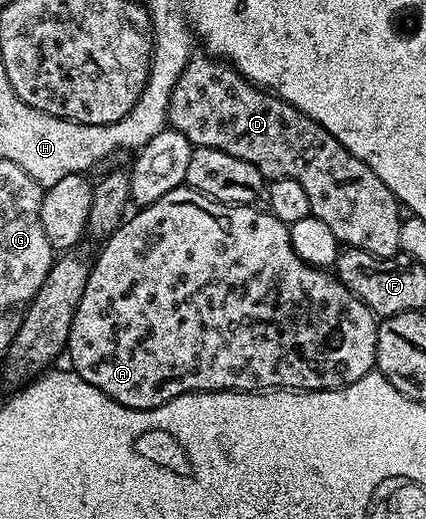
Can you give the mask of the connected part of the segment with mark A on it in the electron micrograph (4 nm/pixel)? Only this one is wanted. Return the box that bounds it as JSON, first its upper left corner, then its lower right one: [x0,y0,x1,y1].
[68,186,379,408]

